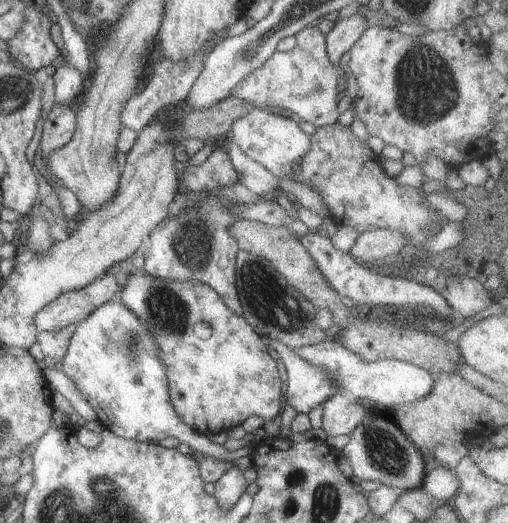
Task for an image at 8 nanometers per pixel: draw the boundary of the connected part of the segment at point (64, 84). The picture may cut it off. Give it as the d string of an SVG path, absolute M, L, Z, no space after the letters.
M72 64L59 67L53 74L55 86L55 104L72 106L77 102L78 96L84 88L84 77Z

